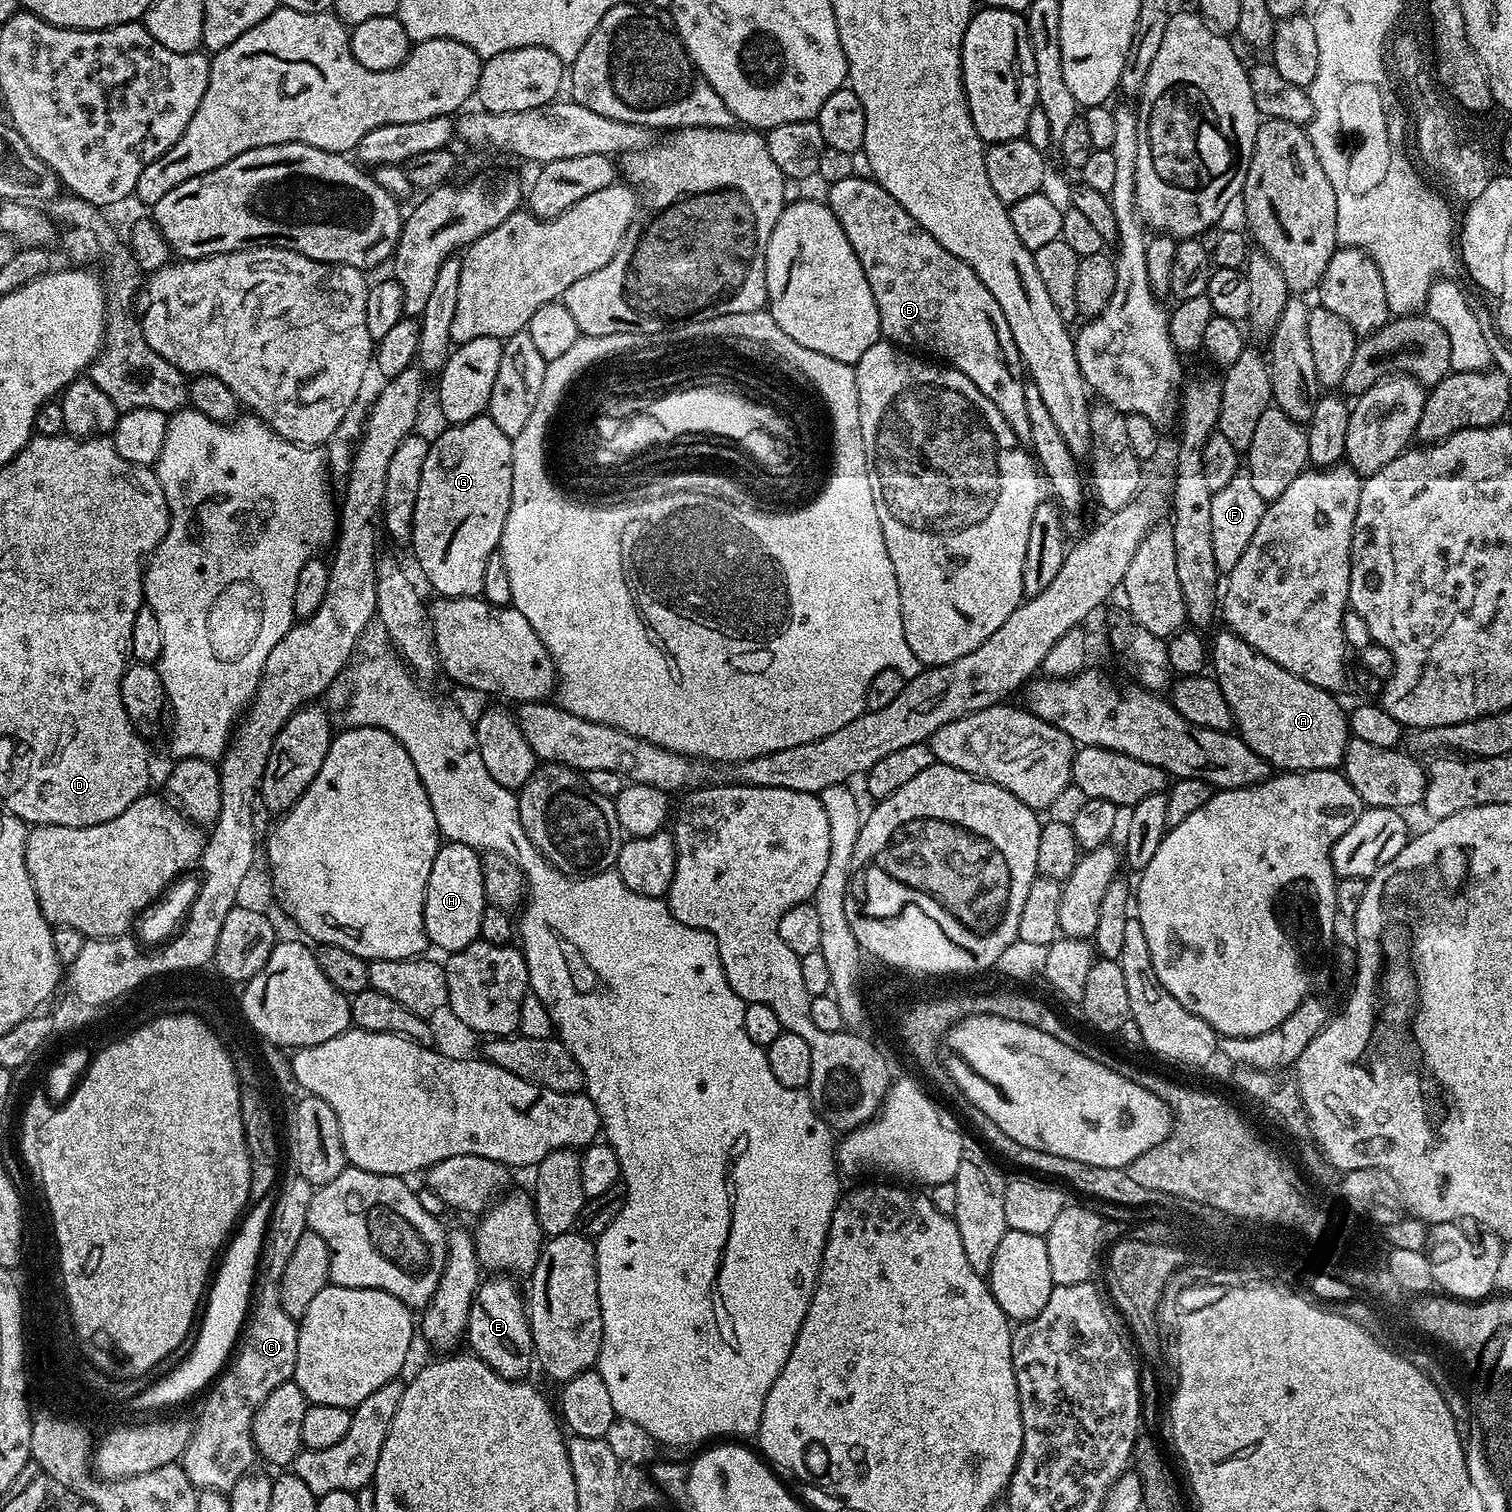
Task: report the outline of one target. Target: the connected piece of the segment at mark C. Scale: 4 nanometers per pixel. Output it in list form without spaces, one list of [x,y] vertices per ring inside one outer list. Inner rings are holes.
[[[292,1174],[283,1184],[284,1181],[272,1202],[256,1282],[252,1286],[252,1303],[238,1347],[230,1363],[211,1385],[208,1401],[200,1417],[195,1417],[192,1437],[182,1457],[186,1478],[190,1478],[198,1490],[227,1494],[243,1476],[255,1469],[252,1467],[258,1463],[258,1453],[252,1440],[252,1419],[270,1392],[291,1381],[296,1374],[298,1320],[286,1314],[282,1306],[280,1279],[286,1270],[286,1262],[290,1262],[290,1254],[294,1254],[294,1246],[298,1246],[298,1238],[309,1231],[308,1215],[314,1185],[298,1174]]]

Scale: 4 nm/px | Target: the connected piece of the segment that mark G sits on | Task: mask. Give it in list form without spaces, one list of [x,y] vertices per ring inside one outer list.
[[[488,415],[474,418],[470,422],[453,424],[445,427],[445,432],[435,441],[429,443],[426,462],[422,462],[422,479],[418,481],[418,502],[414,502],[414,522],[412,523],[412,542],[410,551],[416,555],[416,564],[422,575],[428,579],[430,587],[441,597],[450,596],[480,596],[482,593],[482,578],[486,574],[486,562],[490,562],[490,554],[498,551],[502,530],[506,526],[506,514],[510,514],[510,498],[512,497],[512,442],[513,437],[502,434],[498,426]]]

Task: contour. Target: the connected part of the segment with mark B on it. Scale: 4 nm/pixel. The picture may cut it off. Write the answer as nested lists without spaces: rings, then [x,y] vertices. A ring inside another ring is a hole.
[[[854,174],[850,178],[842,178],[842,182],[827,185],[826,203],[838,218],[842,230],[846,230],[846,238],[850,238],[854,254],[858,254],[858,262],[862,262],[862,270],[878,306],[883,339],[908,350],[933,352],[937,361],[966,374],[966,378],[970,378],[970,382],[974,382],[974,386],[978,386],[978,390],[982,390],[982,394],[1002,410],[1002,418],[1006,418],[1020,443],[1030,445],[1024,361],[1020,359],[1018,346],[1014,346],[1014,334],[1010,334],[1010,322],[1006,322],[1002,306],[994,302],[994,294],[982,286],[982,278],[978,278],[962,258],[954,258],[938,238],[922,230],[922,226],[902,210],[899,202],[882,185],[864,176]]]

